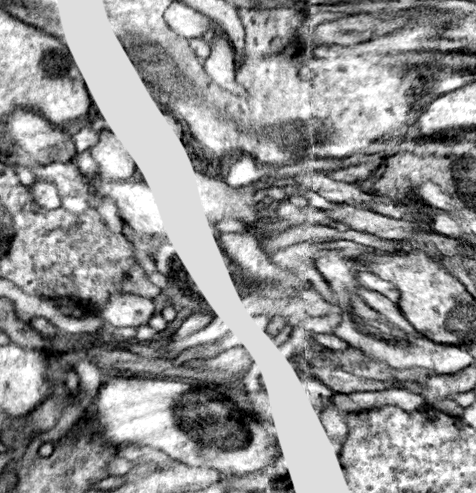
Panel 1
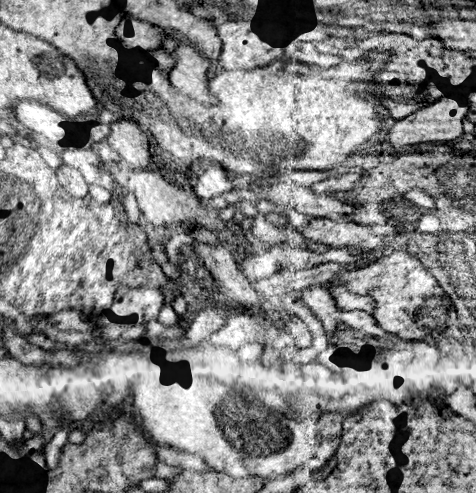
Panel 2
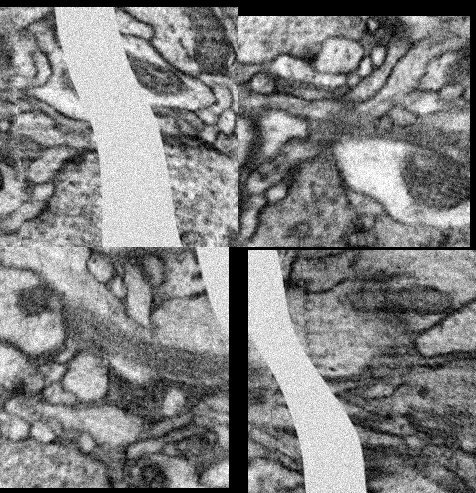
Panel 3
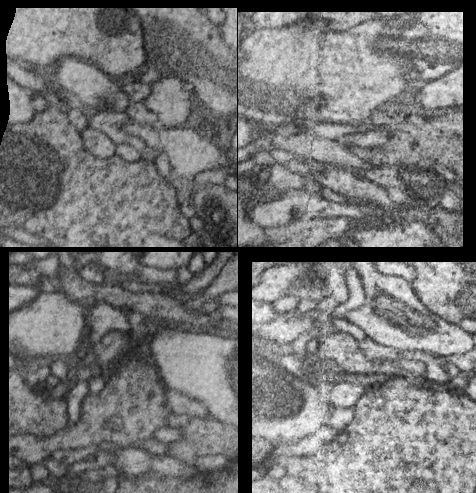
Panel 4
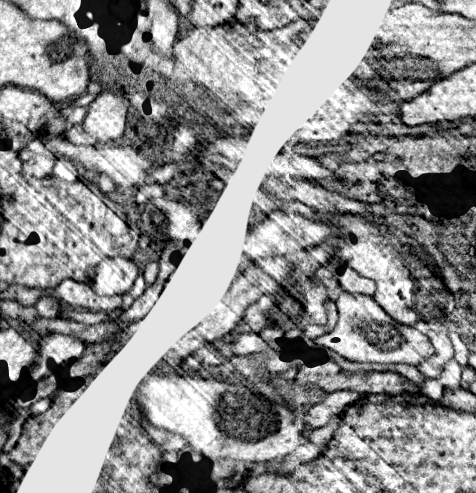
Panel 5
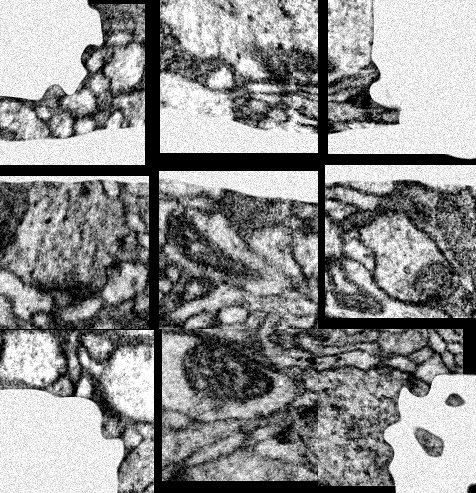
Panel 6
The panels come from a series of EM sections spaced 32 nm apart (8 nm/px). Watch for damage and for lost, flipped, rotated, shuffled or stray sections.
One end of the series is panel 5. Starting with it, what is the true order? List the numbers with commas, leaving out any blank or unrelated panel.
5, 3, 4, 2, 1, 6

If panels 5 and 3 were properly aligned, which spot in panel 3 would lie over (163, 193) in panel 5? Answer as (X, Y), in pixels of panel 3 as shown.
(159, 448)

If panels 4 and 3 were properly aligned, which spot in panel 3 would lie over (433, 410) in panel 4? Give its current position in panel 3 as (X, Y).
(188, 165)

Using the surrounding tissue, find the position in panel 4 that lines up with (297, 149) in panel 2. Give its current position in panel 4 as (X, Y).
(321, 102)

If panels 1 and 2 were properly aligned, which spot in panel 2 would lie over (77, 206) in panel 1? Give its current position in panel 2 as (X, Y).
(101, 194)

